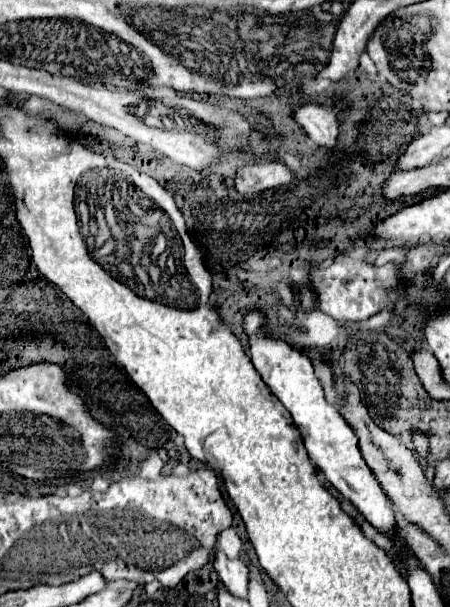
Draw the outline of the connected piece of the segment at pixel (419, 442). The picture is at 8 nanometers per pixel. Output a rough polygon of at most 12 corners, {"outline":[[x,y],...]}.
{"outline":[[416,432],[412,446],[420,458],[428,454],[426,434]]}

